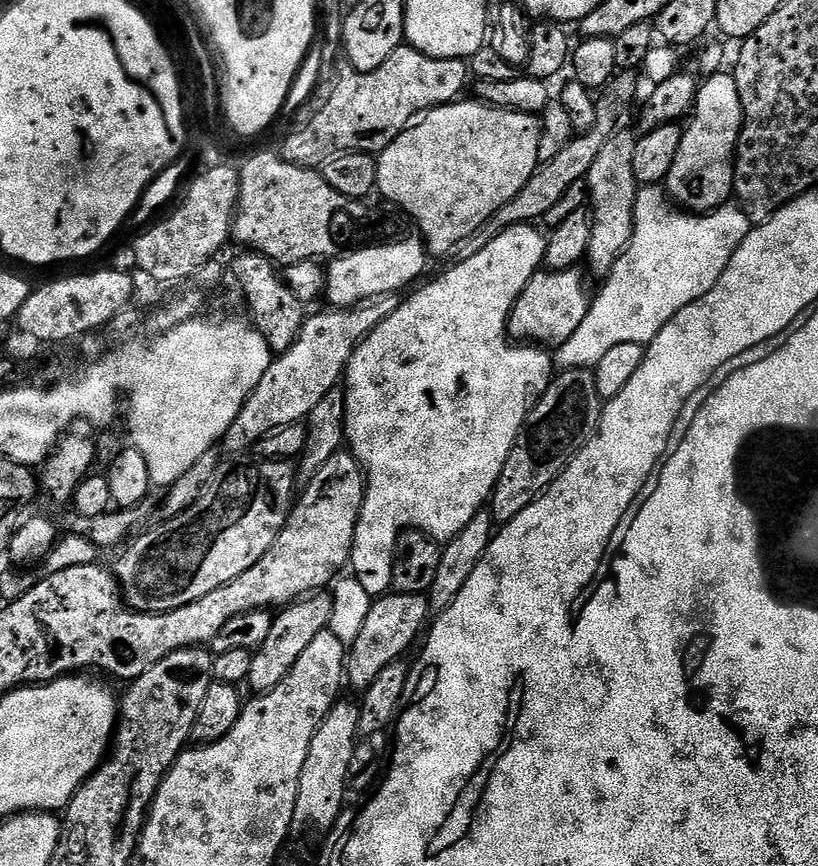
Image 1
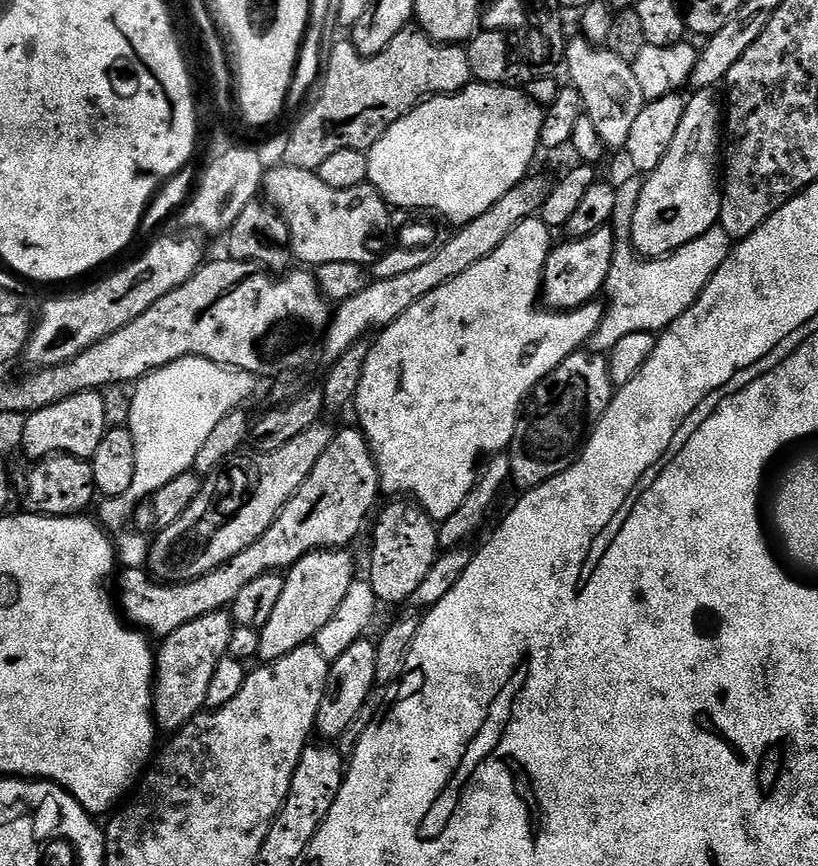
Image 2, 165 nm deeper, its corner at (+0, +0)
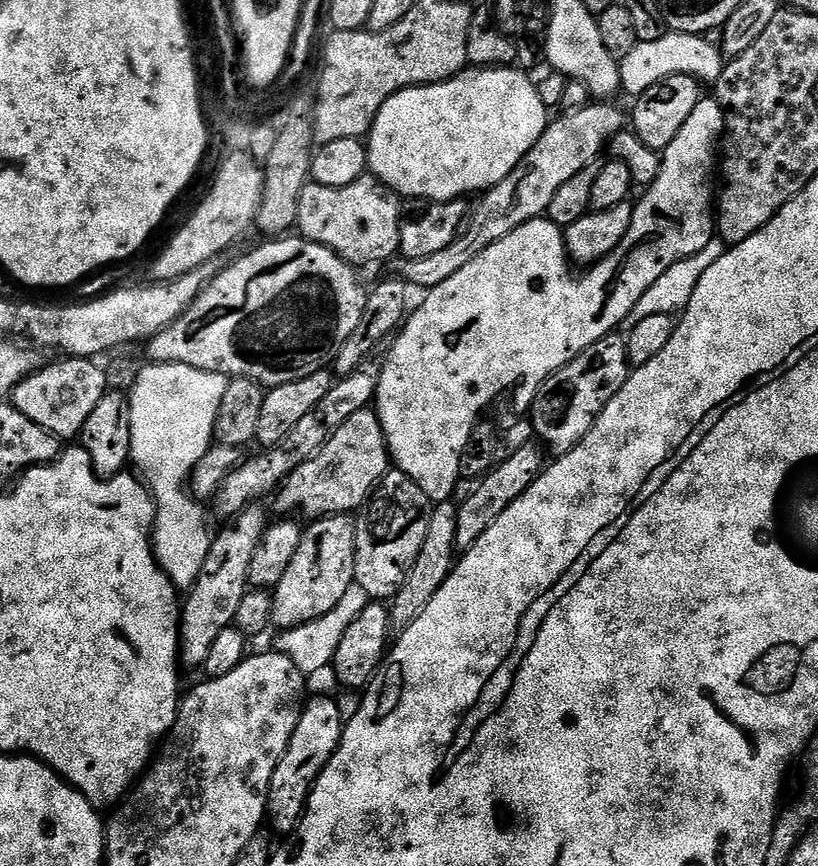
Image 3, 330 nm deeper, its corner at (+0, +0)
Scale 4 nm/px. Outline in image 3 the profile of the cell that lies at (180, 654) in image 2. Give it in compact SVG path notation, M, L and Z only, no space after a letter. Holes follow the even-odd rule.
M248 506L239 516L231 521L232 529L215 537L212 549L208 555L208 564L204 567L204 575L196 581L196 587L191 589L189 600L185 599L182 604L182 625L180 628L180 653L182 664L185 669L203 669L204 663L210 658L214 642L222 634L222 630L233 627L236 623L238 606L242 606L242 598L250 590L250 568L254 562L254 556L263 543L270 527L270 519L260 506Z

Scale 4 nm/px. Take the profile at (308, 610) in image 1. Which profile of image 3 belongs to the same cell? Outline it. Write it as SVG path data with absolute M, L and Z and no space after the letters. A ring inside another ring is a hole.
M341 514L326 516L309 523L312 524L310 526L307 525L302 542L298 546L298 554L294 554L294 562L290 562L290 570L286 570L286 574L282 574L282 582L278 582L272 592L274 598L272 622L277 629L297 628L306 622L314 622L318 618L330 614L330 610L334 610L334 606L338 606L342 602L342 598L346 598L346 590L350 590L350 586L356 579L358 524L352 519L351 515Z

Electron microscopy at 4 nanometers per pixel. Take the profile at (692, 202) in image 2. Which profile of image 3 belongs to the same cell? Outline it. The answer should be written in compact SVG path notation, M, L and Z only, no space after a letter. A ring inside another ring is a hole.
M702 98L698 102L698 106L694 106L690 118L686 118L686 126L682 126L682 130L678 130L678 138L674 138L674 142L670 142L670 146L664 149L658 178L652 184L647 185L645 192L648 193L640 201L635 201L630 230L626 234L626 238L622 238L619 246L606 259L591 265L587 269L588 276L572 276L573 265L570 263L568 245L564 242L563 231L553 220L547 218L531 220L518 226L518 230L506 234L506 238L502 238L502 242L494 242L494 246L482 250L482 254L478 258L474 258L474 262L462 266L462 270L458 270L458 274L453 274L451 278L446 278L446 282L442 282L442 286L431 289L425 295L428 297L421 302L420 309L417 312L415 309L407 317L406 323L399 329L395 339L391 341L391 344L393 343L392 349L389 350L388 356L386 355L384 360L384 369L380 375L374 401L374 411L383 424L383 430L388 439L388 455L394 461L395 467L399 471L405 472L414 482L418 482L430 499L434 502L444 502L455 493L456 484L462 478L460 462L468 450L464 440L468 440L468 428L472 428L472 416L476 416L476 412L480 412L480 404L492 400L492 396L496 396L496 392L500 392L500 388L504 388L504 384L512 384L512 380L521 380L521 378L523 378L524 384L528 384L530 391L539 392L540 387L558 369L569 364L575 356L582 354L590 346L594 346L594 342L598 342L604 336L613 335L623 325L630 310L634 310L634 306L638 306L638 298L642 298L642 294L646 294L646 290L650 290L650 286L654 286L654 282L658 282L658 278L662 278L662 274L666 274L666 270L670 270L670 266L674 266L674 262L682 262L686 258L698 254L698 250L702 250L702 246L706 246L713 240L714 188L712 192L712 183L718 180L718 149L725 136L722 106L715 98Z

